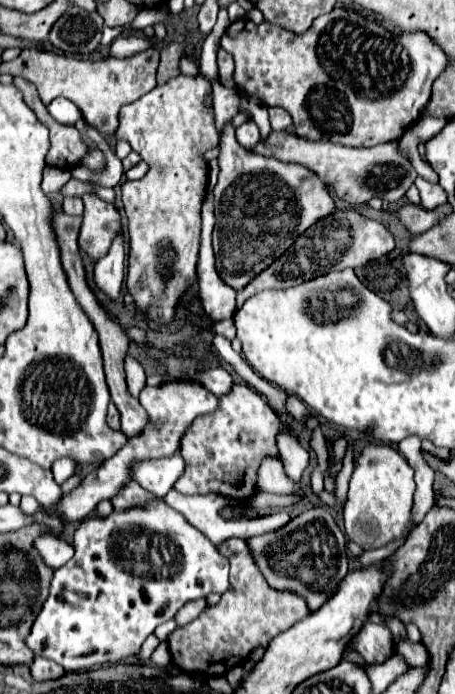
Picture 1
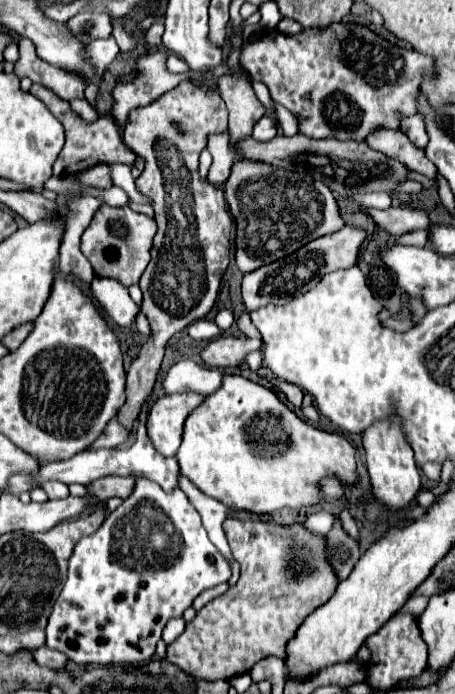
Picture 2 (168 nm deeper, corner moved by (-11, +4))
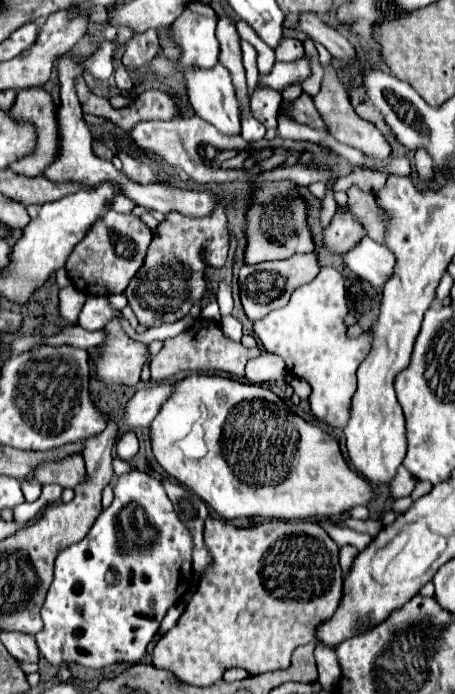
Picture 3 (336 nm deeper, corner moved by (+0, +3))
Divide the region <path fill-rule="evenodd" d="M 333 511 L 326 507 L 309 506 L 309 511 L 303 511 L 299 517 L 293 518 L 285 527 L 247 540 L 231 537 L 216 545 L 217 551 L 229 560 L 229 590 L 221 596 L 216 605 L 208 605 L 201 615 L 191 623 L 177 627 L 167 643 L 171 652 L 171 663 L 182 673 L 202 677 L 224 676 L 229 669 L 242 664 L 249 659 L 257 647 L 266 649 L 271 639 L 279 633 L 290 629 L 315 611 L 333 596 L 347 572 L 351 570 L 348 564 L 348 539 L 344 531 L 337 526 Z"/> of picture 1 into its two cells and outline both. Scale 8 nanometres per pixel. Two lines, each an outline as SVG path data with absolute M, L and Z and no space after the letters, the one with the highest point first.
M309 506L299 517L293 518L285 527L258 537L247 539L252 557L270 587L297 593L307 602L309 610L315 611L333 596L347 572L348 539L337 526L333 511L326 507Z
M231 537L216 545L216 549L223 557L229 560L229 590L220 595L221 600L216 605L207 604L197 619L183 625L183 627L177 627L166 640L171 652L170 664L173 664L182 673L206 678L214 675L224 676L229 669L233 669L236 665L247 661L254 649L257 649L257 647L266 649L273 637L290 629L295 623L311 613L305 599L297 596L297 593L274 589L267 584L255 558L252 557L247 540Z

